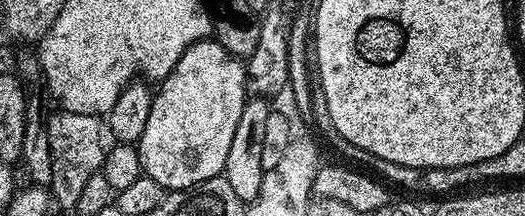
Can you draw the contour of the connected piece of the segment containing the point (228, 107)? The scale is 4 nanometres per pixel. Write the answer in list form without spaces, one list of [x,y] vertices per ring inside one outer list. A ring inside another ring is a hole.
[[[215,38],[199,39],[197,43],[192,43],[182,53],[178,65],[164,80],[155,88],[150,105],[150,118],[146,120],[146,129],[142,129],[142,137],[138,144],[140,148],[140,165],[143,174],[149,175],[158,185],[162,185],[168,191],[183,191],[185,187],[197,187],[202,181],[212,179],[215,175],[221,174],[226,165],[226,152],[230,150],[230,141],[234,138],[234,128],[238,126],[238,117],[242,117],[242,109],[246,102],[246,67],[239,58],[233,58],[221,43]]]

